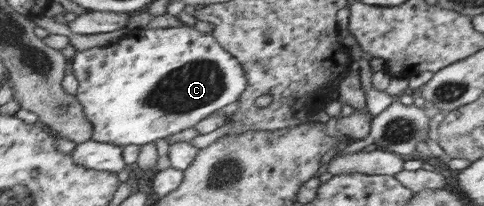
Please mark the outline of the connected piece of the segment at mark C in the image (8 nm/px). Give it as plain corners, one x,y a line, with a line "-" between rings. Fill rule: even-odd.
180,26
176,28
148,28
140,30
140,33
132,38
123,38
114,44
92,47
86,50
77,51
71,59
72,73
77,76
79,87
77,90
77,99
81,101
85,108
88,120
94,125
93,138
96,141
115,144
120,147
129,144
138,144
140,146
154,143
154,140
160,138
166,139
172,134
184,132
186,128
195,128
198,123
208,118
216,110
228,107
229,104
236,103
245,94
249,87
249,77
246,75
244,65
237,59
233,53
228,52
218,41
218,37
213,34
205,34
195,30
192,26

